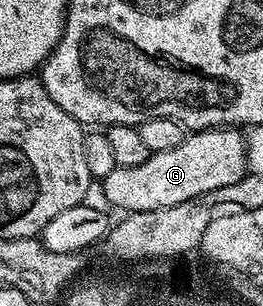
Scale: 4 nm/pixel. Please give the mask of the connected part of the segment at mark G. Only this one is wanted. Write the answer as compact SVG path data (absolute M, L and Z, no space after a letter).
M231 126L209 128L184 135L181 146L173 146L173 150L150 153L148 160L140 165L117 166L113 174L101 181L101 188L108 202L115 208L124 208L124 213L148 212L175 206L186 199L196 200L201 194L219 190L221 186L231 186L247 171L244 133Z

